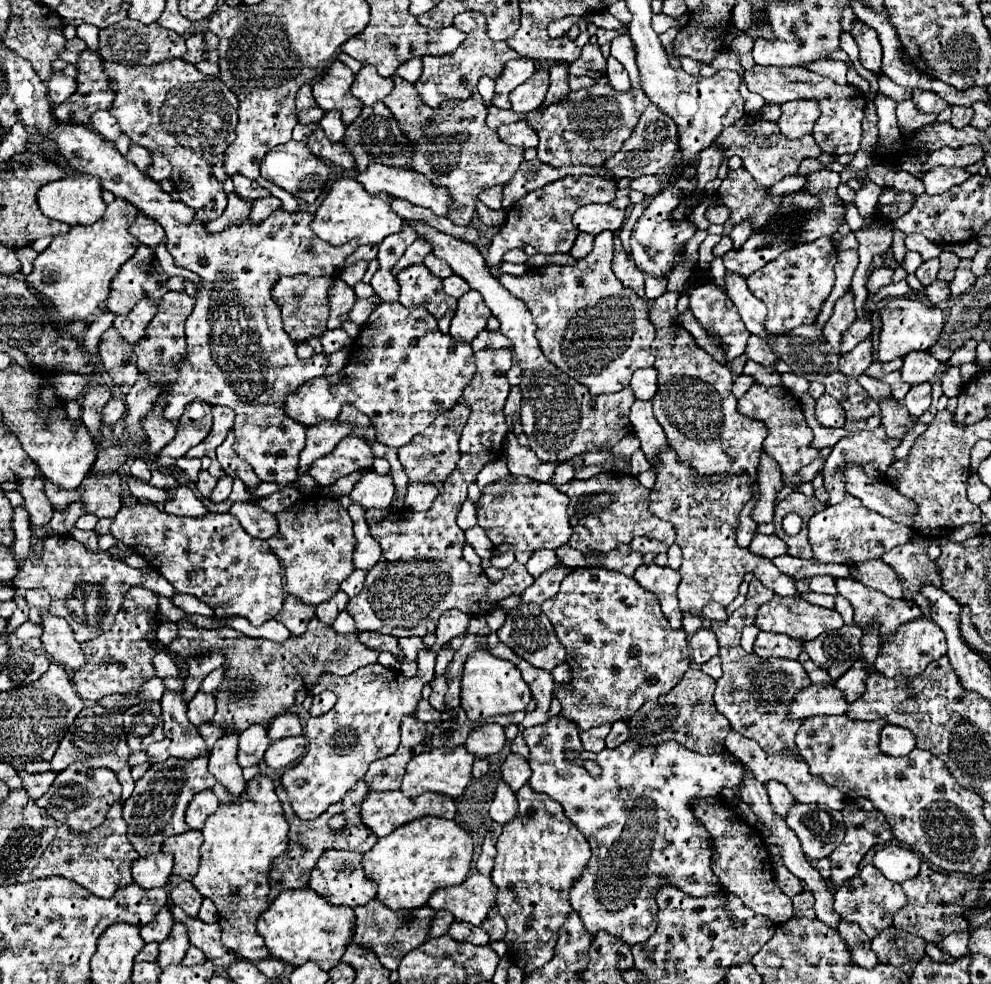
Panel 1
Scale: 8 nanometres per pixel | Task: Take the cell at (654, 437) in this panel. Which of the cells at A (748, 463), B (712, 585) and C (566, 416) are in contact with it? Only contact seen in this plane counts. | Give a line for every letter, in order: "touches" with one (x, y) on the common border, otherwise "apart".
A: touches (665, 436)
B: touches (659, 457)
C: touches (628, 416)

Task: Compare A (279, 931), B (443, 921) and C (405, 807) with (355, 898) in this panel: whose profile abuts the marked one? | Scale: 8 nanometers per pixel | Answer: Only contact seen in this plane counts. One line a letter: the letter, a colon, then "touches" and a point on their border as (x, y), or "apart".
A: touches (327, 899)
B: apart
C: apart

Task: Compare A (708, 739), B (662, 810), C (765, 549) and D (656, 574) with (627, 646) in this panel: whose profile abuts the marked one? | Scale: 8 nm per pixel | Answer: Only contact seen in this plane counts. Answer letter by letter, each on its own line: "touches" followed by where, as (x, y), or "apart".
A: touches (659, 697)
B: touches (571, 721)
C: apart
D: touches (658, 603)

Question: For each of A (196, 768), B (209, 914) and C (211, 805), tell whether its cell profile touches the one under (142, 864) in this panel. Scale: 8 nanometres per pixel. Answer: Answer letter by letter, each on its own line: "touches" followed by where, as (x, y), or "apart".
A: touches (150, 854)
B: apart
C: apart

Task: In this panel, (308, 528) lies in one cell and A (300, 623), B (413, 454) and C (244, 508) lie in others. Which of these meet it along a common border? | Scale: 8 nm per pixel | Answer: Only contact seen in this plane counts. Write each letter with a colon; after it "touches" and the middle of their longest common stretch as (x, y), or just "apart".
A: touches (301, 601)
B: apart
C: touches (276, 525)

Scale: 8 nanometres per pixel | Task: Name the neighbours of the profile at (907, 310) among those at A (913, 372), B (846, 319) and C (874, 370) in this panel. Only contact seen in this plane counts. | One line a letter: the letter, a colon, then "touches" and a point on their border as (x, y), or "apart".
A: touches (914, 350)
B: apart
C: touches (888, 360)

